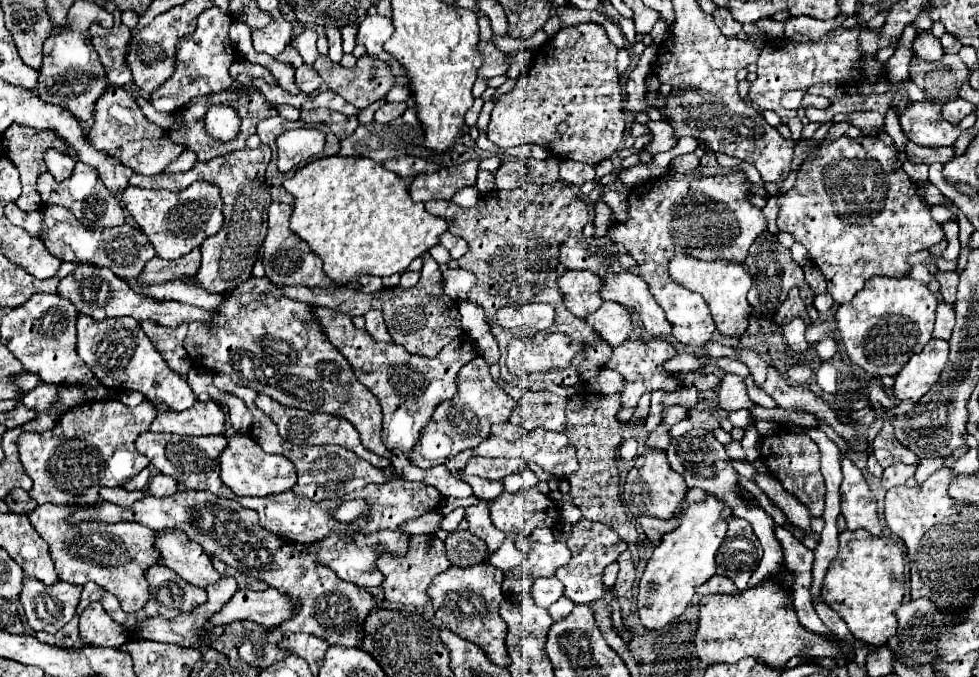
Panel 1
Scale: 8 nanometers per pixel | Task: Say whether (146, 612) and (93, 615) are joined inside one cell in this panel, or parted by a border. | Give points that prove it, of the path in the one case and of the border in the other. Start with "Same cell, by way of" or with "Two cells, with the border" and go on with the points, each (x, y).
Two cells, with the border (102, 604), (103, 609), (110, 615), (110, 618), (112, 618), (114, 622), (117, 622), (118, 624), (123, 624), (124, 626), (127, 626), (130, 630)

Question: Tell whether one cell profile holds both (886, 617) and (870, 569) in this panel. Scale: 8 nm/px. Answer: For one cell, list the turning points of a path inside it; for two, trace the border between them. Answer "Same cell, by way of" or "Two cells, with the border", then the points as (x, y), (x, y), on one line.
Same cell, by way of (870, 595)

